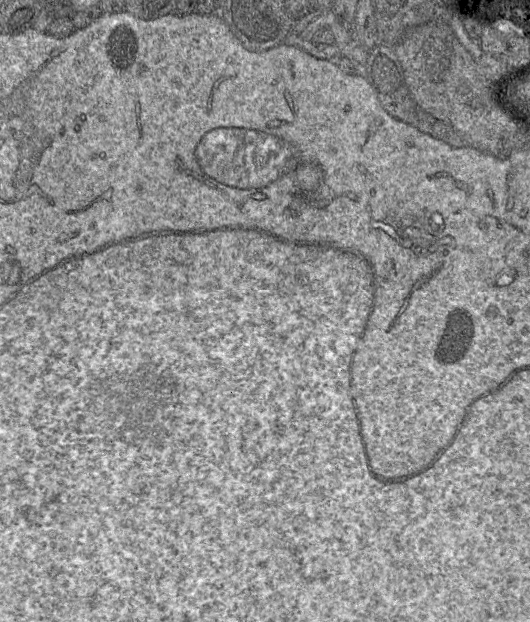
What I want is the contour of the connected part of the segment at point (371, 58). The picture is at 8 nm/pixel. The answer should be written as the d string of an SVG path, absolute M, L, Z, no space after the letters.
M379 44L370 49L363 66L363 74L360 75L367 78L374 88L381 106L389 115L415 126L420 131L442 140L450 146L466 146L466 141L448 123L428 114L417 105L405 83L403 67L394 52L393 46Z

